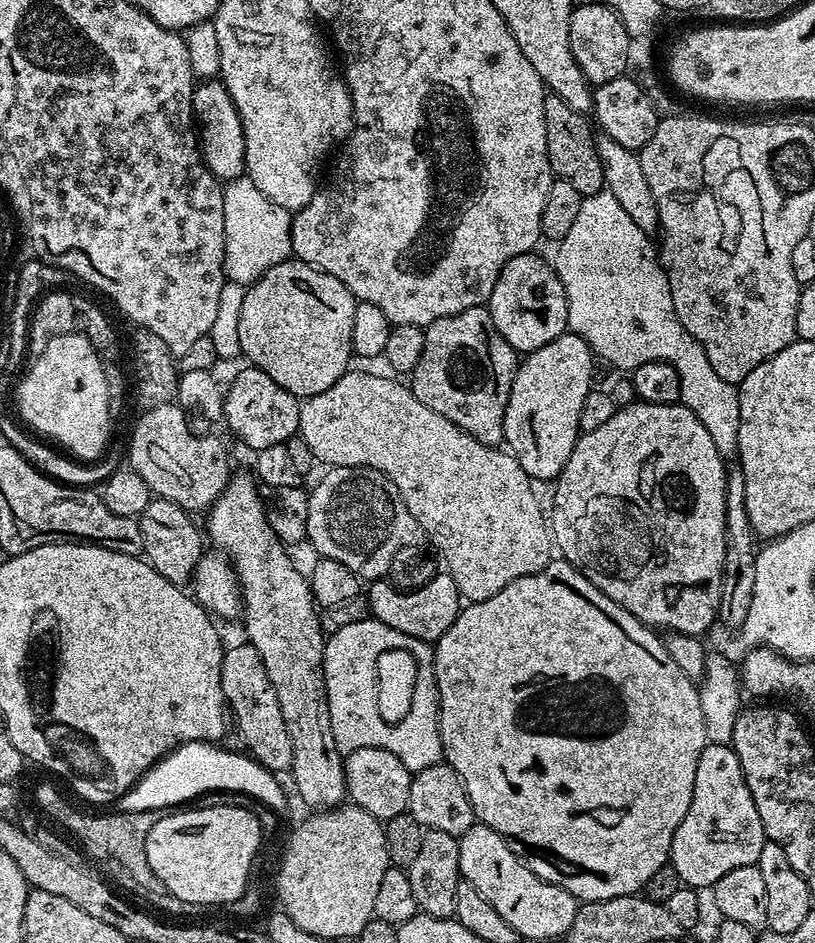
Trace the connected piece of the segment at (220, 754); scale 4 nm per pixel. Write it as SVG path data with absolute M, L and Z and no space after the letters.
M209 741L186 743L175 748L148 770L133 788L117 797L114 808L122 813L141 813L148 809L162 812L217 791L242 792L277 815L287 815L286 796L273 772L266 770L247 753L226 751Z

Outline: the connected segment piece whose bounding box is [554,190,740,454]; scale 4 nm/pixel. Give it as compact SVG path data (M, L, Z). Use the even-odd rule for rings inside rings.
M605 190L584 197L582 210L578 210L574 226L570 226L570 234L558 241L557 248L560 249L554 259L556 273L566 290L568 331L583 338L599 359L601 356L616 370L631 370L642 366L642 362L655 360L670 362L674 370L678 370L678 378L682 382L681 401L700 419L702 426L706 426L706 434L714 438L714 446L721 454L735 453L740 421L737 385L726 382L726 378L718 378L714 366L710 366L710 358L706 358L706 350L702 350L700 343L685 330L682 322L678 322L678 314L674 314L674 302L670 298L670 282L657 259L653 241L651 244L648 240L651 240L649 233L642 231L638 222L622 210L614 194Z

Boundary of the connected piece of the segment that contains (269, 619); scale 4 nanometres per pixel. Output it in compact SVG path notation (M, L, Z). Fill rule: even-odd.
M244 472L238 473L237 476L235 473L220 497L208 509L206 536L231 560L232 567L236 570L236 578L240 581L242 621L244 620L244 632L248 635L245 637L247 643L252 644L254 650L258 650L258 654L262 654L262 666L266 666L266 674L270 674L270 686L274 686L274 694L278 694L278 706L282 706L282 718L286 721L286 734L290 734L290 746L294 746L291 771L298 784L298 791L309 809L327 810L345 803L346 785L344 756L334 742L334 726L330 722L330 706L326 698L326 633L320 628L320 613L316 601L312 599L312 587L308 585L308 576L296 569L295 562L288 557L289 549L284 541L279 540L274 534L268 515L264 513L265 497L260 496L261 489L257 481L249 473L248 476Z

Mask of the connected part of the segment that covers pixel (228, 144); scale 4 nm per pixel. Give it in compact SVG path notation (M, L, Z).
M208 78L195 85L192 94L192 110L198 125L198 147L205 166L221 182L238 180L245 175L244 155L246 138L242 130L242 118L230 98L223 82Z

